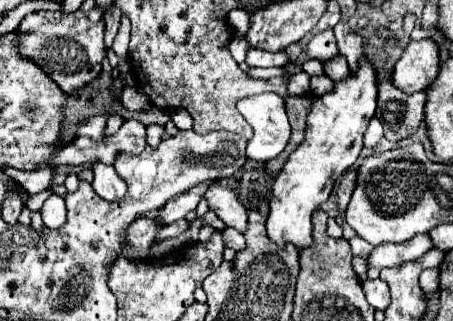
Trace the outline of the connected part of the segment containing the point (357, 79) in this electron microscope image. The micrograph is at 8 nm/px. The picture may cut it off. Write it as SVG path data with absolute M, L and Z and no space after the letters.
M367 56L359 62L359 72L349 72L345 80L333 82L331 92L315 98L307 116L305 140L291 152L283 170L277 174L269 198L267 234L279 248L293 244L297 250L305 250L313 246L311 214L329 198L335 180L357 162L363 150L363 134L375 116L375 108L377 68Z

